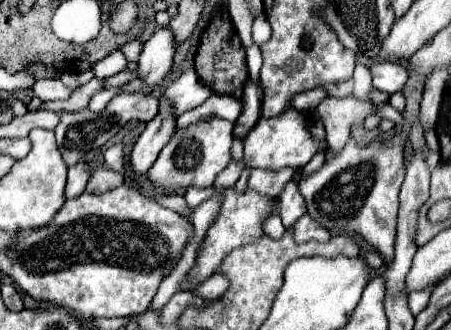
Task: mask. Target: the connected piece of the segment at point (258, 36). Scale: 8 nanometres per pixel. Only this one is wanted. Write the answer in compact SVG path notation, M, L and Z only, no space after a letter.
M258 16L256 20L254 20L254 26L252 26L252 38L254 38L254 44L264 44L268 38L270 38L270 34L272 34L272 28L270 28L270 24L266 22L266 16Z

